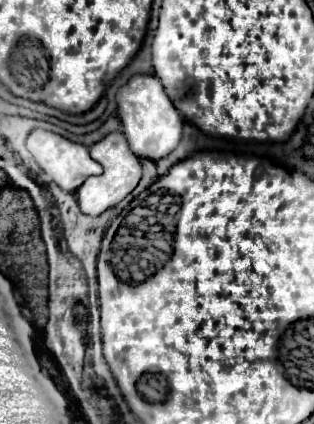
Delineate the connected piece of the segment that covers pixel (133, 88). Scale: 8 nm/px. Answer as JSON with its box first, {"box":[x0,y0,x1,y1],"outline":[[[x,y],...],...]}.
{"box":[116,75,184,161],"outline":[[[132,75],[126,85],[122,85],[116,93],[118,103],[118,117],[122,121],[124,135],[134,155],[158,161],[166,157],[182,139],[182,125],[184,119],[178,109],[172,105],[170,97],[164,93],[160,79],[154,75]]]}

